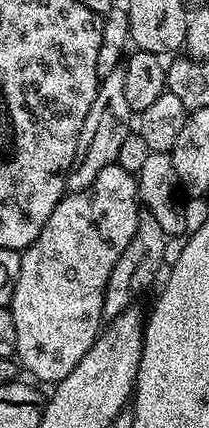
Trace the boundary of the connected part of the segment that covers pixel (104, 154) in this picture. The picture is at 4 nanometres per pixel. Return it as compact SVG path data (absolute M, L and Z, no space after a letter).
M118 70L99 81L95 102L91 102L83 130L79 130L79 146L75 146L75 158L65 173L66 193L86 192L107 165L117 163L119 149L131 134L129 119L134 119L135 116L131 106L127 106L127 94L123 91L124 77L124 71Z

